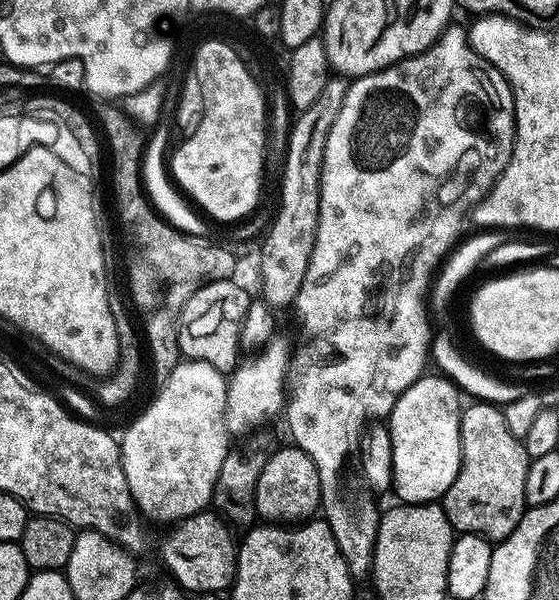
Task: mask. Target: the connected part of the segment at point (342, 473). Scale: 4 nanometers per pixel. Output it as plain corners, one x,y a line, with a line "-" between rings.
449,25
445,27
439,39
432,44
431,47
426,48
421,55
412,55
409,59
404,60
403,63
395,63
393,67
386,67
383,71
375,71
372,75
361,75
353,78
348,87
348,92
345,95
345,100
342,101
341,111
337,115
337,119
333,123
333,127
329,131
328,140
325,147
324,167
321,169
321,189
320,189
320,220
317,223
317,235
313,245
313,253
309,259
309,268
306,269
305,280
302,281
301,291
298,293
295,302
294,310
300,314
300,331
304,334
304,339
308,343
324,343
316,351
316,360
313,363
308,363
304,367
304,372
300,375
300,380
296,383
296,388
291,388
290,400
286,405
286,416
288,415
288,431
292,434
291,442
297,447
301,447
314,461
314,465
320,474
320,505
322,508
323,522
328,524
330,533
334,533
334,541
338,541
338,549
342,553
342,557
346,561
348,571
352,575
353,580
360,581
373,574
373,561
374,549
376,548
376,538
378,537
378,525
380,524
380,517
382,514
381,508
376,508
377,496
374,494
371,487
369,487
364,470
360,464
360,433
364,429
366,422
373,417
387,417
392,413
392,407
398,401
398,397
402,397
402,393
406,393
406,389
410,389
410,385
414,385
414,381
418,381
420,376
425,374
426,365
430,363
430,348
434,342
434,334
432,335
432,327
428,324
428,309
429,304
426,300
430,295
430,284
433,282
434,276
437,274
438,268
448,258
450,252
461,242
462,235
460,230
464,227
464,219
466,223
466,214
488,194
488,191
496,183
496,178
504,172
504,166
510,161
512,156
512,145
516,142
516,114
514,113
514,101
512,100
512,90
506,81
506,77
500,72
497,67
490,65
490,61
482,58
477,51
472,48
472,44
468,41
468,32
462,26
455,27

